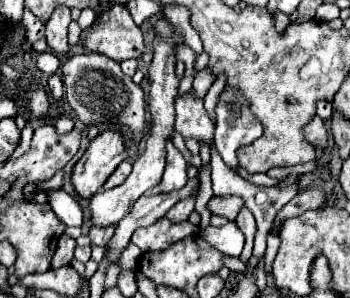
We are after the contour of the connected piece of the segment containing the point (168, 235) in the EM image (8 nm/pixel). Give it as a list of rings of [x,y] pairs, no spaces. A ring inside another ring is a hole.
[[[168,218],[158,220],[152,226],[140,228],[132,234],[132,242],[142,250],[142,252],[150,252],[150,250],[164,250],[168,246],[172,246],[174,242],[186,238],[186,236],[198,234],[198,226],[194,226],[188,221],[179,224],[172,224]]]

